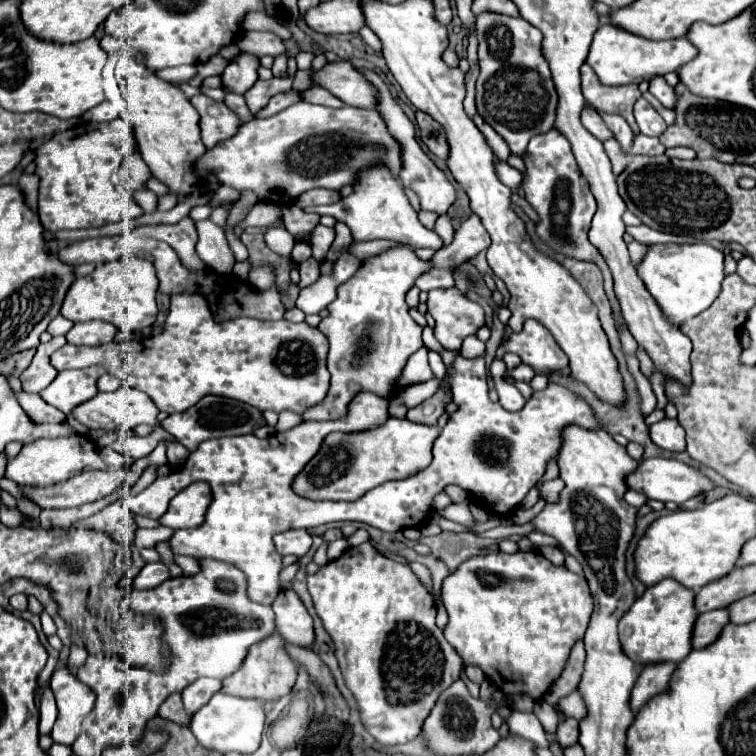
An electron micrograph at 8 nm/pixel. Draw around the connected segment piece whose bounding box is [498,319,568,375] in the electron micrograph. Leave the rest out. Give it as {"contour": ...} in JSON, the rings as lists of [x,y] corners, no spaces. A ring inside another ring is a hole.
{"contour":[[[528,319],[524,323],[524,329],[520,333],[514,333],[498,351],[498,355],[512,351],[516,353],[522,363],[528,363],[534,373],[550,375],[550,373],[562,373],[568,369],[568,357],[558,347],[554,337],[544,329],[538,321]]]}

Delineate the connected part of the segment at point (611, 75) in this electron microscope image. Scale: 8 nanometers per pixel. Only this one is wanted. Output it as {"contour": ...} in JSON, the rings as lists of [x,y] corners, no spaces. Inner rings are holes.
{"contour":[[[602,25],[594,33],[594,41],[590,45],[586,63],[594,69],[602,85],[628,85],[628,83],[650,81],[652,77],[666,75],[670,71],[678,71],[684,63],[688,63],[694,57],[696,57],[696,47],[684,37],[668,41],[650,41],[630,35],[618,27]]]}

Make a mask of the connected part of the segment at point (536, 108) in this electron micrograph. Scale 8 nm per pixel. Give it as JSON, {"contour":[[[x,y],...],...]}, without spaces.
{"contour":[[[486,11],[476,17],[476,37],[480,63],[476,81],[478,113],[506,139],[510,151],[522,157],[530,137],[552,129],[558,103],[548,63],[540,53],[540,31],[522,17]]]}

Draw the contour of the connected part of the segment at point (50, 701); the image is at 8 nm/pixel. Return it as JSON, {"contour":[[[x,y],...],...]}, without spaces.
{"contour":[[[46,691],[42,695],[42,707],[40,707],[40,731],[50,733],[56,717],[58,717],[58,707],[56,707],[56,701],[54,701],[54,693]]]}

